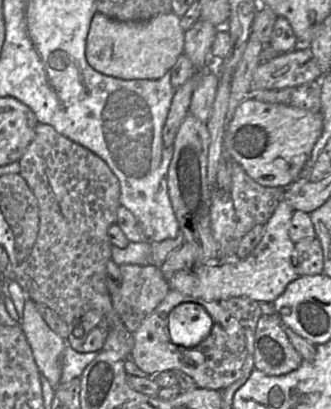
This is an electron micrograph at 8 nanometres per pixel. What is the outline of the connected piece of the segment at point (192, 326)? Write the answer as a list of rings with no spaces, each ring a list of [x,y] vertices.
[[[184,302],[169,314],[169,333],[176,345],[194,347],[210,333],[212,319],[205,308],[195,302]]]

